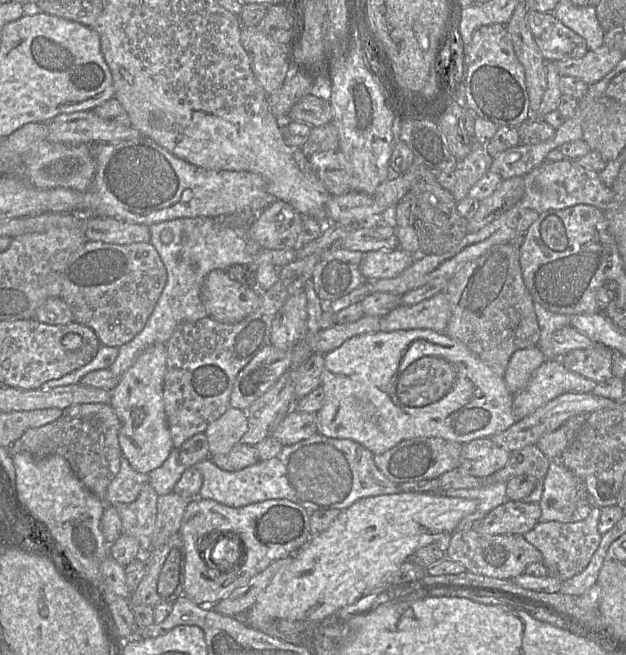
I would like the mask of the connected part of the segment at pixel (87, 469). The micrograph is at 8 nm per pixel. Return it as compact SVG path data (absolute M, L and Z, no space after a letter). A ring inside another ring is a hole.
M109 403L75 404L63 409L55 421L26 430L8 449L11 455L29 453L35 459L53 454L63 456L85 486L104 501L108 485L120 470L120 427L120 420Z

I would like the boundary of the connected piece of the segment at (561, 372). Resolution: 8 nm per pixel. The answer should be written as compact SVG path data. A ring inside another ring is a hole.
M561 358L545 359L525 388L514 394L516 422L566 393L592 393L597 383L569 371Z

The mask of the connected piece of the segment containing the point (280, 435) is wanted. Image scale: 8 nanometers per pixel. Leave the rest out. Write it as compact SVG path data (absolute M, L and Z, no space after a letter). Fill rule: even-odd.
M291 408L270 435L283 446L295 444L317 433L316 413L300 412Z

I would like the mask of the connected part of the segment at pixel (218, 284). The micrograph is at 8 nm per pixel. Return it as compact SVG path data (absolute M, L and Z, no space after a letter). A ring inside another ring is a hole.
M214 269L204 279L201 299L207 317L218 322L242 320L261 304L261 292L232 280L225 270Z

